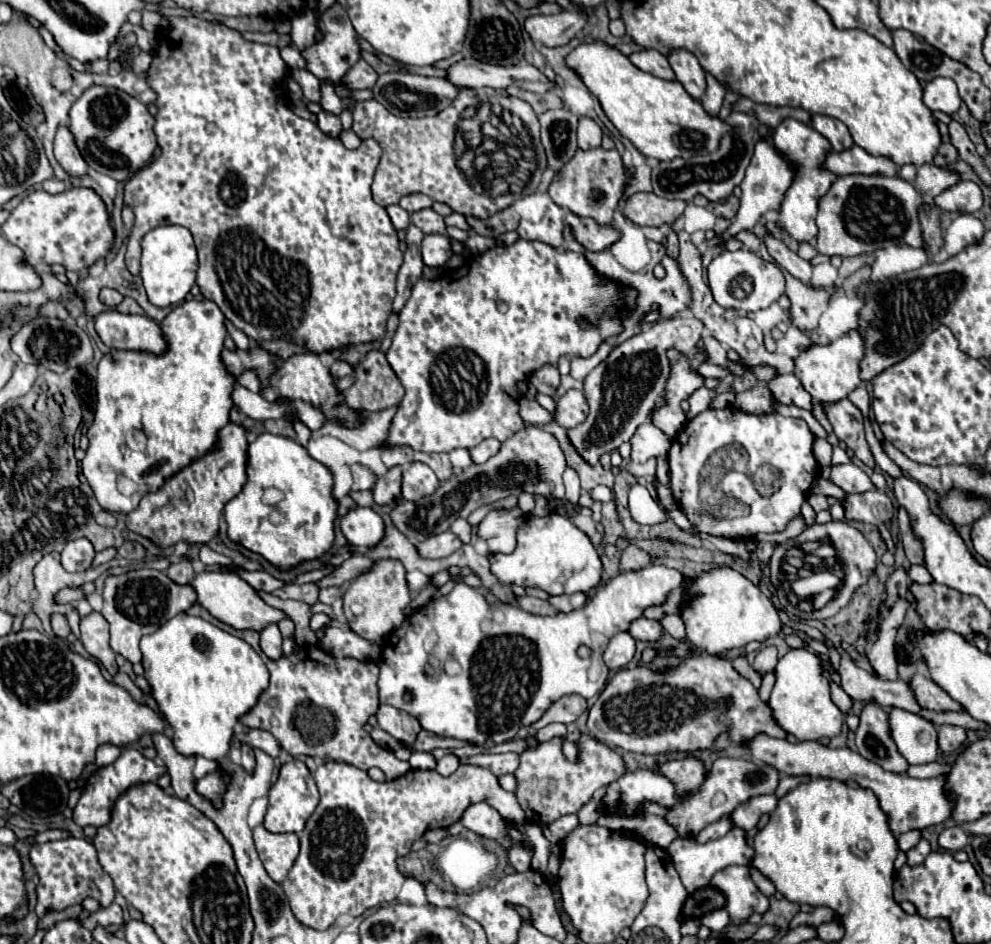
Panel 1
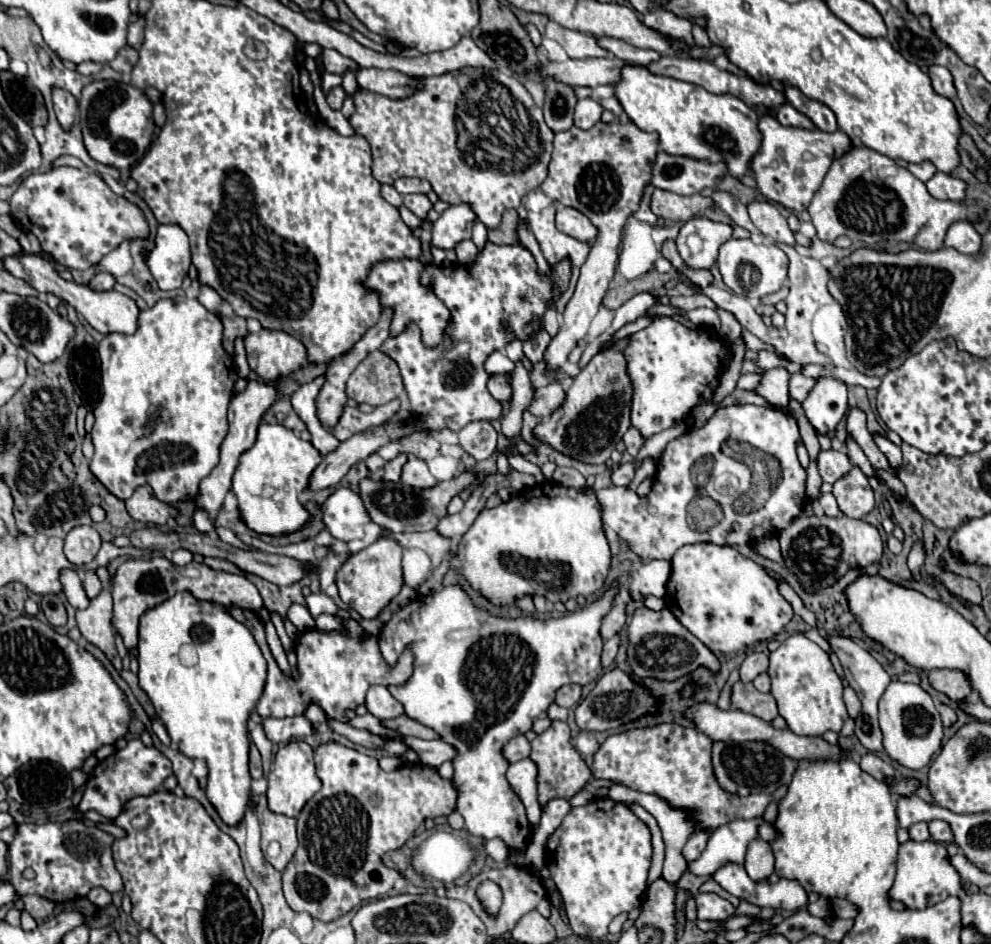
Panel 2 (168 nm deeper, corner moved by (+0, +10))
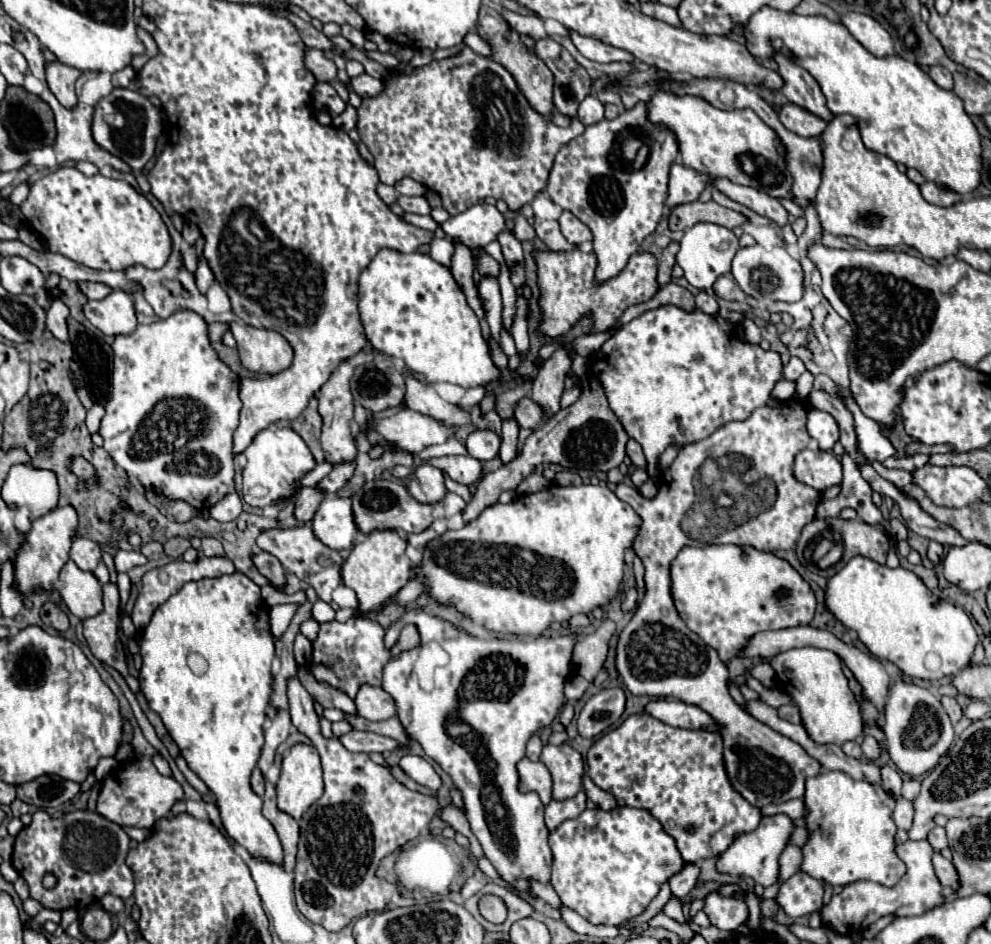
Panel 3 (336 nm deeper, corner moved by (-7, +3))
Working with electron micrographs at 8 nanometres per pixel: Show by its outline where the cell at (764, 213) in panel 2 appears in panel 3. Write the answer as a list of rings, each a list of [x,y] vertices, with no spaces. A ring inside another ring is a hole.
[[[716,179],[716,187],[726,193],[730,199],[746,205],[748,209],[756,211],[762,217],[768,217],[770,221],[774,221],[776,225],[784,227],[788,223],[788,211],[770,195],[758,191],[758,189],[750,189],[744,185],[736,185],[728,179]]]

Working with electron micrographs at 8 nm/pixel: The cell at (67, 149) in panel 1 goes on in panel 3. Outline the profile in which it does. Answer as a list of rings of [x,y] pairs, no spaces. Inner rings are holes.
[[[48,63],[46,65],[46,81],[54,97],[60,101],[62,107],[74,109],[78,105],[78,97],[74,93],[74,81],[82,75],[78,69],[72,69],[62,63]]]

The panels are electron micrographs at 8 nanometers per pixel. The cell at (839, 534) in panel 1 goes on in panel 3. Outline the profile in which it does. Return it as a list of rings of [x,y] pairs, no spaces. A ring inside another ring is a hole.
[[[828,519],[828,523],[832,525],[834,531],[842,535],[842,545],[844,545],[842,565],[856,555],[886,565],[890,543],[888,537],[878,527],[872,527],[864,521],[842,521],[842,519]]]

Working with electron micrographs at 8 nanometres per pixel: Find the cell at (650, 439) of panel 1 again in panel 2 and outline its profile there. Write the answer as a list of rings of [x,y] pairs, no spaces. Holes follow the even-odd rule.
[[[629,428],[629,430],[625,432],[625,436],[623,436],[623,442],[625,442],[625,446],[627,446],[627,452],[635,458],[637,452],[639,452],[639,448],[643,446],[643,436],[641,436],[635,428]]]

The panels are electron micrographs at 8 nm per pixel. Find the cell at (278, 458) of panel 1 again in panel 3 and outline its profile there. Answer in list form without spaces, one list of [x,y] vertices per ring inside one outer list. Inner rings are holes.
[[[288,427],[260,431],[252,441],[252,445],[244,451],[244,455],[248,463],[242,471],[242,477],[244,477],[242,495],[244,495],[244,501],[252,507],[274,505],[280,497],[290,499],[296,493],[300,479],[316,467],[314,455],[310,453],[308,445],[302,441],[298,433],[294,433]]]

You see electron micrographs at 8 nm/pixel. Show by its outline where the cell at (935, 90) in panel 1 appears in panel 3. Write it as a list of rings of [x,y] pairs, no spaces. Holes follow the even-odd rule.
[[[930,67],[930,77],[932,77],[932,81],[934,81],[938,87],[942,87],[942,89],[946,89],[946,91],[950,91],[950,89],[954,87],[954,79],[952,79],[952,73],[950,73],[948,69]]]

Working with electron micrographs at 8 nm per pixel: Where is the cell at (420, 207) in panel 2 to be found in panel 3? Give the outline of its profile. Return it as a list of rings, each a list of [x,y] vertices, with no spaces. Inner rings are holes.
[[[398,197],[398,205],[406,211],[406,213],[418,213],[418,215],[430,215],[430,205],[426,201],[426,197]]]

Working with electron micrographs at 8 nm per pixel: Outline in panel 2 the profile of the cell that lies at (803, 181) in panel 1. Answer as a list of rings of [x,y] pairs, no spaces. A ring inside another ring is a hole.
[[[785,102],[783,106],[777,108],[775,118],[783,124],[783,126],[797,126],[797,128],[815,128],[815,124],[799,110],[795,110],[789,102]]]

